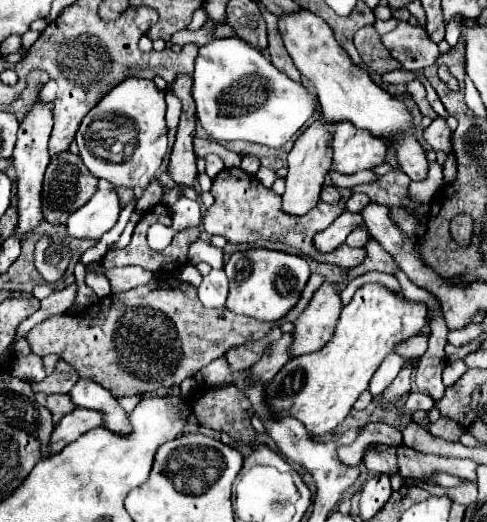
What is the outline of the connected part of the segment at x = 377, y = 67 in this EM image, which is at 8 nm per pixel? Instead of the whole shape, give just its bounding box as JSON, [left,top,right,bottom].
[355,26,401,74]

